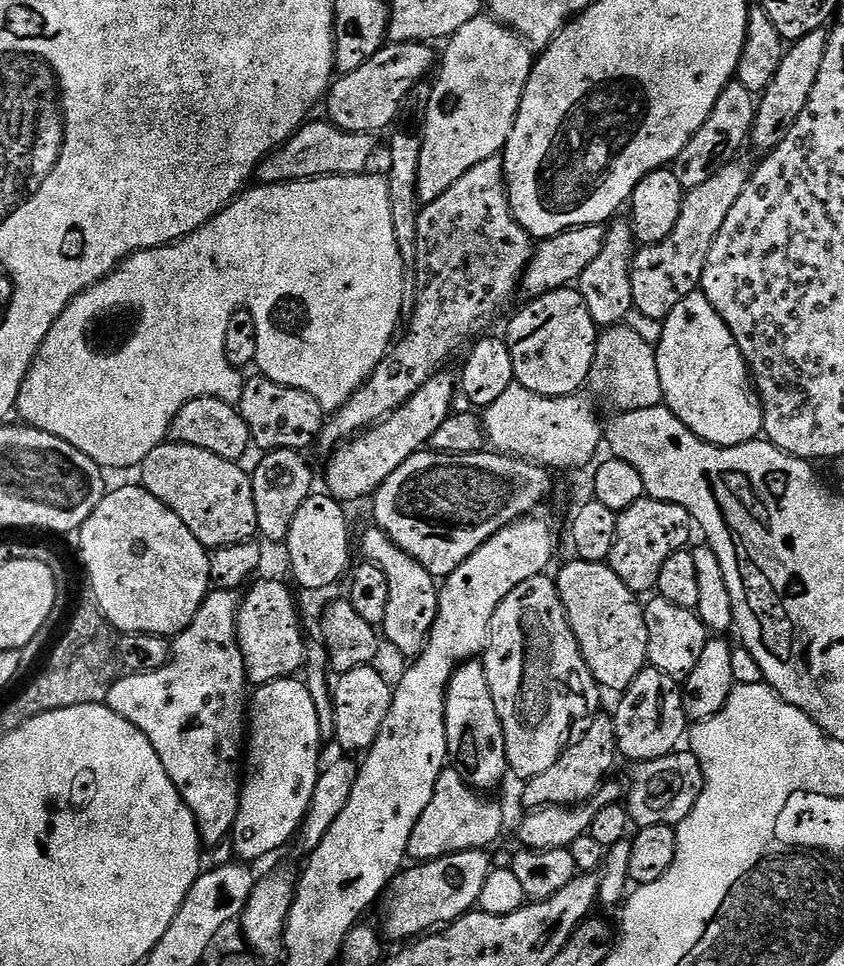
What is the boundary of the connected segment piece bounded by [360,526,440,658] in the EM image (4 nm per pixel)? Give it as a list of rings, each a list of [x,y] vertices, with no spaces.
[[[369,526],[360,540],[360,548],[364,551],[363,559],[378,566],[378,570],[386,574],[386,582],[390,586],[390,602],[382,625],[383,639],[387,643],[389,640],[407,658],[419,656],[438,614],[440,594],[437,577],[429,574],[426,566],[419,564],[413,556],[406,554],[406,550],[399,548],[381,528]]]

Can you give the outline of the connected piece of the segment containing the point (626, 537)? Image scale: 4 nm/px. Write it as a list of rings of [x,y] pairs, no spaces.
[[[651,498],[634,502],[634,506],[630,506],[618,515],[618,538],[614,542],[610,561],[614,574],[618,574],[622,582],[626,582],[631,592],[643,594],[649,591],[651,593],[658,582],[658,574],[662,574],[662,566],[666,566],[666,558],[670,558],[670,554],[675,552],[683,552],[689,547],[688,539],[692,536],[692,528],[694,532],[693,518],[682,506]]]

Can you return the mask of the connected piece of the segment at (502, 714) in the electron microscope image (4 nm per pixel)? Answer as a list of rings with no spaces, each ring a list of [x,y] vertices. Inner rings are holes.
[[[551,575],[526,578],[522,586],[514,586],[506,598],[494,610],[494,618],[488,635],[488,647],[482,653],[484,673],[490,682],[490,694],[498,710],[498,718],[504,731],[504,745],[508,759],[509,773],[526,782],[538,774],[550,770],[554,762],[573,739],[572,727],[581,720],[587,721],[601,711],[602,689],[586,666],[578,638],[566,618],[562,598]]]

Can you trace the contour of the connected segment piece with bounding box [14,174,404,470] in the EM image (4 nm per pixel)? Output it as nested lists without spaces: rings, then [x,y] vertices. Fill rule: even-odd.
[[[372,175],[319,176],[313,180],[295,180],[289,184],[257,183],[235,200],[231,200],[217,216],[206,222],[206,226],[194,230],[194,234],[183,236],[182,239],[161,248],[151,248],[126,257],[106,279],[98,281],[84,292],[79,292],[68,303],[66,310],[62,310],[62,314],[50,328],[50,334],[46,334],[28,371],[28,377],[22,382],[22,390],[16,399],[15,415],[29,428],[37,428],[46,434],[54,434],[54,438],[62,438],[62,442],[70,442],[70,446],[82,450],[86,458],[93,460],[102,469],[135,469],[144,461],[146,454],[150,454],[150,450],[169,439],[174,418],[178,410],[186,406],[186,402],[209,396],[227,404],[239,405],[245,377],[241,369],[233,368],[226,358],[226,326],[230,326],[232,315],[241,310],[247,310],[254,318],[258,338],[256,364],[259,371],[270,377],[275,384],[314,394],[314,398],[318,398],[318,406],[322,406],[326,414],[339,410],[388,355],[397,335],[396,323],[402,320],[404,259],[398,250],[398,241],[394,238],[394,222],[390,215],[390,186],[387,175]],[[119,316],[133,316],[136,319],[132,324],[132,333],[121,344],[116,344],[113,348],[103,348],[96,337],[96,331],[103,320],[116,320]]]

